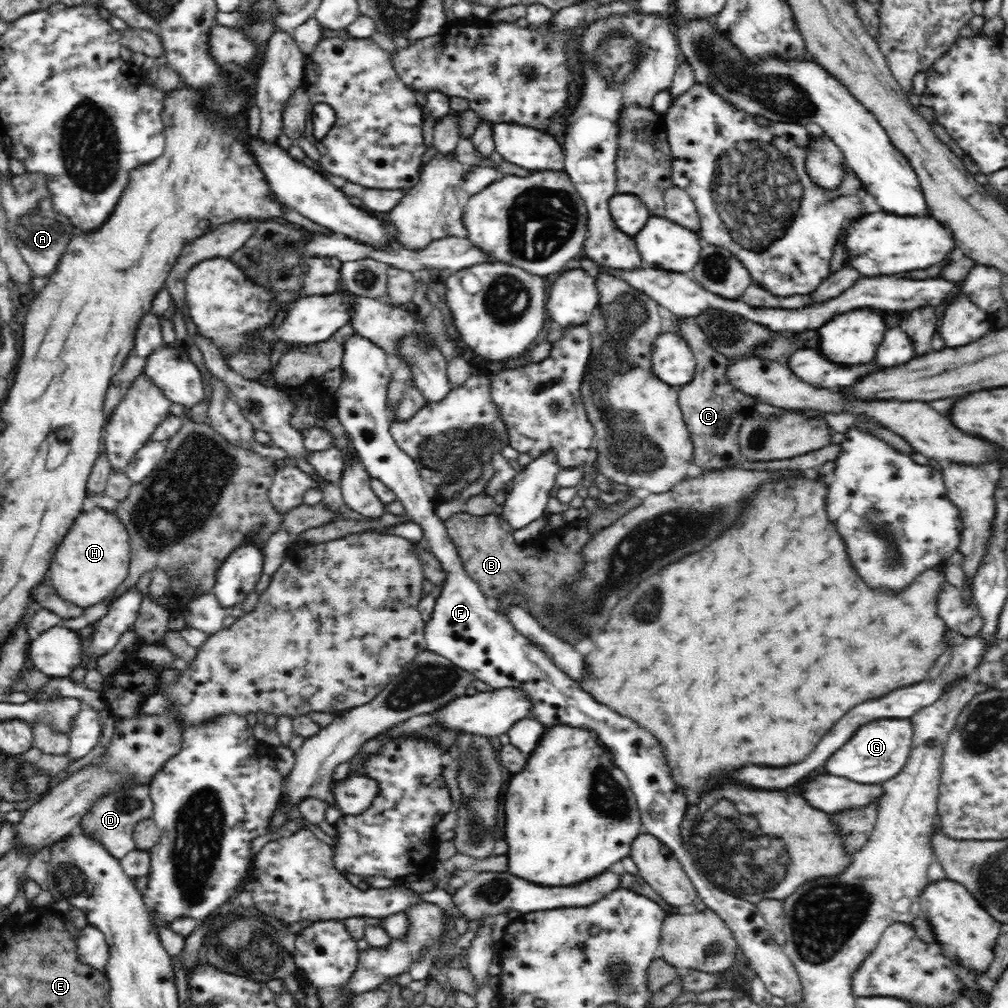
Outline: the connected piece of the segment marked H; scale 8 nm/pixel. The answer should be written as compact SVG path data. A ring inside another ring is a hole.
M94 507L76 518L50 562L48 576L64 600L86 608L102 602L124 582L128 576L128 562L130 542L124 524L116 513Z

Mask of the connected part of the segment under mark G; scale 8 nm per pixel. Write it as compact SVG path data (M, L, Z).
M882 718L865 723L860 730L823 764L822 772L864 785L881 784L904 768L912 744L912 723L907 718Z

